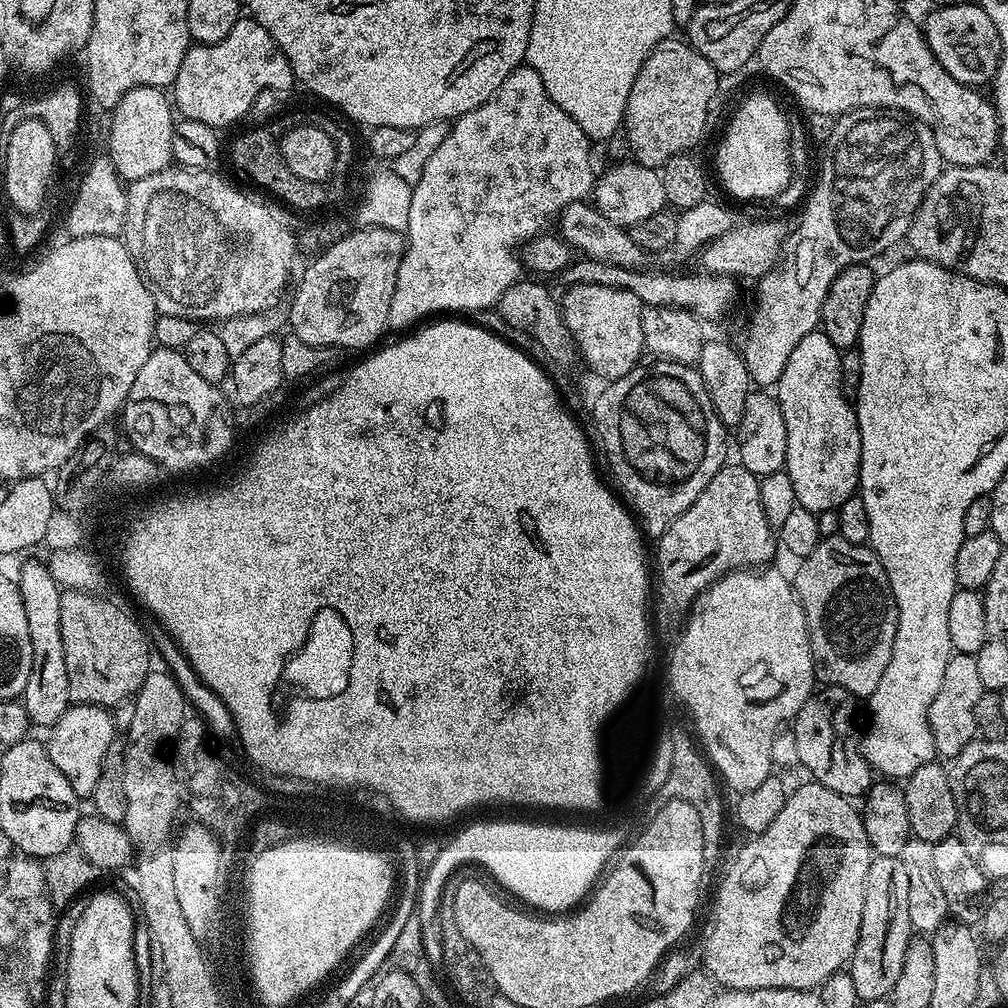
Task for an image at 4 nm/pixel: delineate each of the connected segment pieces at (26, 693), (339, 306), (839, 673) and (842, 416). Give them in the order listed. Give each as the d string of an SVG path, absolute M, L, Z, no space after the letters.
M47 563L24 564L18 575L22 606L26 606L26 626L30 629L32 665L30 678L22 693L22 703L29 721L41 724L44 730L51 729L72 704L70 678L66 678L66 649L62 646L62 602L61 587L52 576Z
M357 227L348 236L325 248L300 276L300 285L292 296L288 320L292 323L291 335L314 347L346 347L371 349L376 339L388 328L390 298L394 298L394 282L398 266L404 257L406 240L403 235L389 228Z
M837 534L821 538L818 546L814 546L814 550L810 550L810 554L803 557L799 564L800 569L794 575L794 587L806 616L817 681L824 686L846 690L857 698L872 696L886 665L890 663L898 622L894 594L882 562L868 544L846 542L846 538Z
M824 331L806 334L786 358L782 378L774 386L782 418L786 418L784 468L794 482L797 505L817 514L836 511L846 498L857 495L860 483L862 442L853 401L842 390L840 354Z

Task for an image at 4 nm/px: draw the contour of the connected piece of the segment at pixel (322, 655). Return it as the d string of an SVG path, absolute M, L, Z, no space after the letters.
M323 608L312 620L303 645L284 667L284 674L290 674L286 682L293 687L302 688L307 697L315 700L321 700L323 696L330 696L342 690L348 678L348 668L350 668L352 633L354 632L350 630L347 617L340 615L333 608Z

